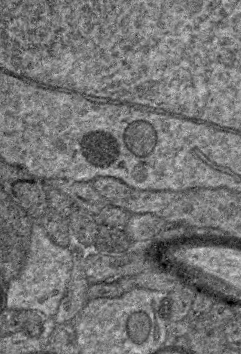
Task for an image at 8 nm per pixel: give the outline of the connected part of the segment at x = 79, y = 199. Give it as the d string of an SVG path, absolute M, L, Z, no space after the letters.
M67 179L44 181L47 188L55 188L69 196L78 209L91 215L97 215L107 205L107 201L94 189L91 182L76 182Z

